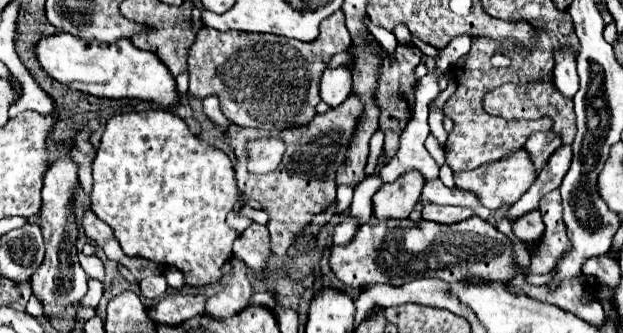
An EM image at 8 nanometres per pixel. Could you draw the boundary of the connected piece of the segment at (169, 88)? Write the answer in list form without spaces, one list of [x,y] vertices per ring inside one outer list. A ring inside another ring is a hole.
[[[57,32],[55,36],[43,38],[35,46],[35,54],[51,78],[85,94],[99,98],[143,98],[165,106],[177,102],[175,80],[169,76],[169,70],[165,70],[165,64],[151,52],[135,48],[129,40],[119,40],[117,44],[93,44]]]

